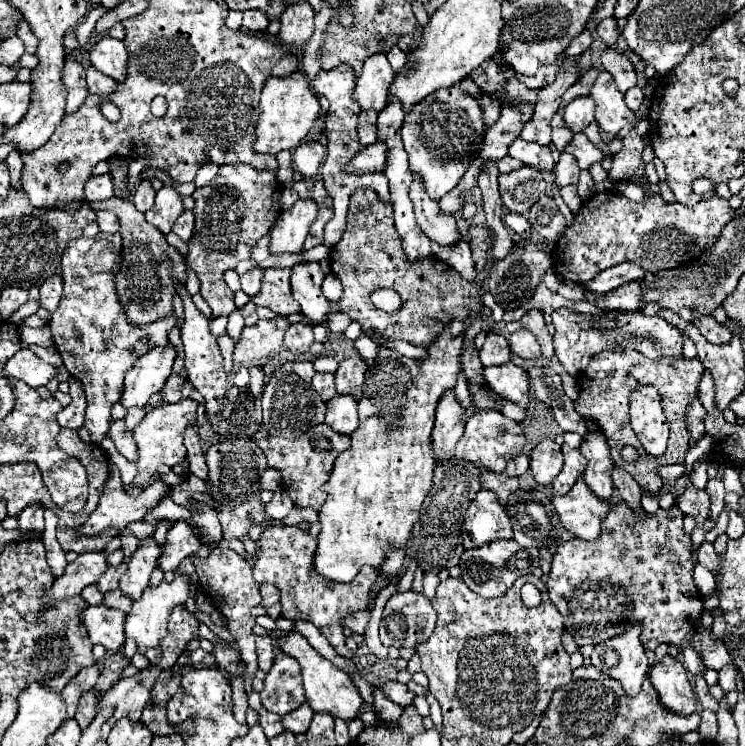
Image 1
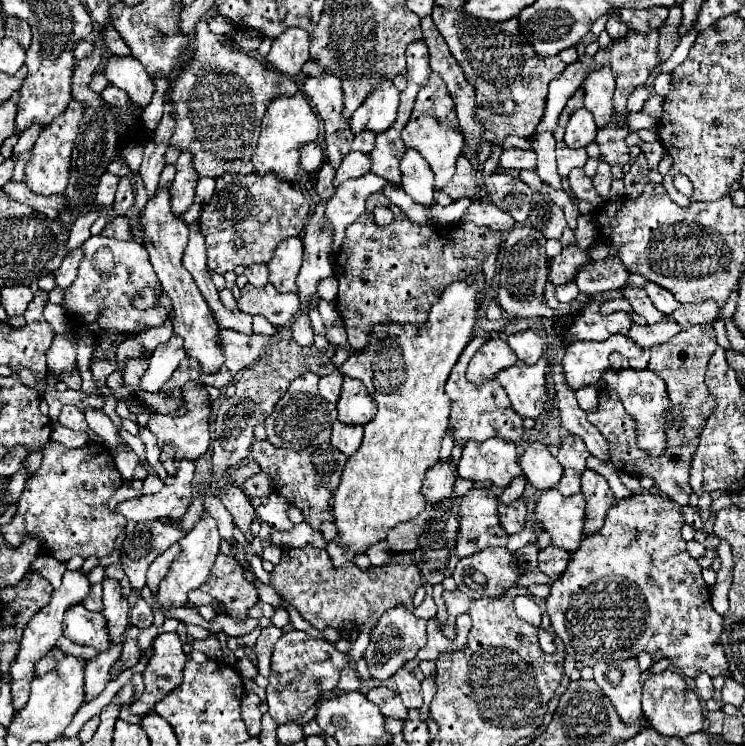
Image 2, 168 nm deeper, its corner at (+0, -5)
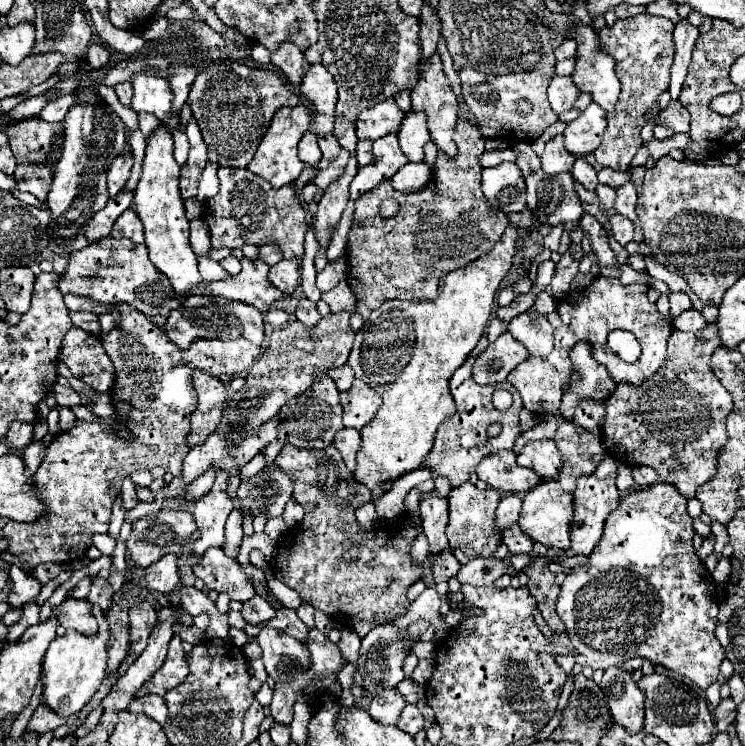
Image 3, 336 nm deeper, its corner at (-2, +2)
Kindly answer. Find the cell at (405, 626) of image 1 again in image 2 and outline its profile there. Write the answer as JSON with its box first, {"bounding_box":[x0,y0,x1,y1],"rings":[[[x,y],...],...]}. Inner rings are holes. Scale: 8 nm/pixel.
{"bounding_box":[363,607,427,681],"rings":[[[397,607],[397,609],[387,611],[387,613],[379,619],[379,623],[375,625],[375,629],[373,629],[373,633],[371,633],[369,647],[367,647],[365,655],[363,655],[363,659],[367,661],[371,679],[385,681],[385,679],[393,677],[395,671],[401,669],[407,661],[415,659],[417,651],[427,645],[425,627],[427,627],[427,621],[417,619],[417,617],[415,617],[411,611],[407,611],[405,607]]]}

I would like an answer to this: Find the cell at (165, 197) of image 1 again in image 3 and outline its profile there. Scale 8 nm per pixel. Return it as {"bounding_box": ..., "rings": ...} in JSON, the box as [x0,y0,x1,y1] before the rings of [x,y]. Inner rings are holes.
{"bounding_box":[181,120,207,198],"rings":[[[189,120],[189,126],[185,130],[191,150],[189,150],[189,158],[187,162],[181,166],[181,196],[183,198],[191,198],[197,194],[197,184],[199,184],[199,176],[203,172],[203,168],[207,166],[207,146],[201,138],[201,132],[195,124],[195,120]]]}

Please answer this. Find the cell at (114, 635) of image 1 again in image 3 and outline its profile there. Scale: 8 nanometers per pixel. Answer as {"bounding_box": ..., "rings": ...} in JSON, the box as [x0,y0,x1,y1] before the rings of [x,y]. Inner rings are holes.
{"bounding_box":[53,598,97,636],"rings":[[[67,598],[63,604],[59,604],[53,614],[59,616],[61,626],[73,628],[85,636],[95,636],[97,634],[97,620],[91,614],[91,604],[87,600],[77,600],[77,598]]]}

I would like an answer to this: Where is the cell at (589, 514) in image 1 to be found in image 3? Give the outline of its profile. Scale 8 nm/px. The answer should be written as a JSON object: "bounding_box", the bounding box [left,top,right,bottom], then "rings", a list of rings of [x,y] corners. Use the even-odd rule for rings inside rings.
{"bounding_box":[519,480,573,548],"rings":[[[545,480],[523,498],[523,508],[519,516],[521,530],[531,536],[531,540],[541,542],[549,548],[569,548],[569,522],[573,522],[573,494],[565,492],[557,480]]]}

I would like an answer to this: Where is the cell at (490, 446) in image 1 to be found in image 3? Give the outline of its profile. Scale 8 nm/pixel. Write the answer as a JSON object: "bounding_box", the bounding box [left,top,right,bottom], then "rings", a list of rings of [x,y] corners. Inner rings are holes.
{"bounding_box":[475,450,541,494],"rings":[[[501,450],[493,456],[485,456],[485,460],[477,464],[475,472],[479,480],[505,494],[527,492],[541,480],[533,470],[517,468],[513,450]]]}

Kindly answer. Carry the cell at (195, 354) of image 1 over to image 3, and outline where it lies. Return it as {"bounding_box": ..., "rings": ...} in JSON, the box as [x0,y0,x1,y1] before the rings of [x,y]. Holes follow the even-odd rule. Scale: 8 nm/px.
{"bounding_box":[135,126,203,296],"rings":[[[159,126],[145,150],[143,174],[135,188],[135,210],[145,226],[145,244],[149,248],[149,260],[153,266],[169,278],[175,296],[187,296],[187,290],[201,284],[203,278],[197,270],[197,258],[189,246],[189,220],[185,216],[185,204],[179,194],[179,164],[173,158],[173,138],[165,126]]]}

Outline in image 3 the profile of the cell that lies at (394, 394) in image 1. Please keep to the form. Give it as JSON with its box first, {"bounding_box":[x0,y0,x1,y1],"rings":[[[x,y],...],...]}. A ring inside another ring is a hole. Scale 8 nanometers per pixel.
{"bounding_box":[347,224,517,490],"rings":[[[509,224],[509,228],[503,234],[505,236],[493,246],[491,252],[467,264],[465,268],[449,272],[439,282],[437,300],[433,302],[401,302],[401,300],[385,302],[381,308],[371,312],[369,320],[363,324],[361,332],[357,334],[347,364],[353,368],[355,378],[361,378],[369,386],[373,386],[383,398],[383,404],[377,416],[361,430],[363,442],[361,442],[361,450],[357,452],[357,468],[353,472],[355,482],[367,486],[369,490],[381,488],[385,484],[393,484],[401,476],[413,470],[419,470],[421,464],[425,462],[425,456],[429,456],[429,448],[433,446],[439,424],[447,420],[449,416],[453,416],[455,404],[449,392],[449,378],[465,362],[469,352],[477,346],[483,334],[483,328],[489,320],[489,314],[491,314],[495,290],[499,288],[499,282],[509,272],[511,260],[515,254],[517,226]]]}

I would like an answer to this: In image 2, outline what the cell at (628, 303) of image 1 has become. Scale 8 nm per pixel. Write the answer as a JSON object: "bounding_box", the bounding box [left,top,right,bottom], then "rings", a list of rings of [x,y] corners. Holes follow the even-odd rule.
{"bounding_box":[645,283,679,315],"rings":[[[647,283],[647,285],[645,285],[645,293],[651,297],[653,305],[655,305],[663,315],[671,315],[671,313],[679,307],[679,301],[673,297],[673,293],[667,291],[665,287],[659,287],[657,283]]]}

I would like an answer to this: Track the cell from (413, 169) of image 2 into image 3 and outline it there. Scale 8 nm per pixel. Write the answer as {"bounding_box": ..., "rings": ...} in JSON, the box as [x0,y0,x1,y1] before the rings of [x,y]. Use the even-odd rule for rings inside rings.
{"bounding_box":[399,112,431,164],"rings":[[[407,112],[405,120],[401,124],[401,130],[399,130],[399,144],[401,144],[407,160],[415,162],[415,164],[425,162],[423,148],[429,140],[431,138],[429,138],[429,130],[425,124],[425,114],[423,112],[419,112],[419,114]]]}

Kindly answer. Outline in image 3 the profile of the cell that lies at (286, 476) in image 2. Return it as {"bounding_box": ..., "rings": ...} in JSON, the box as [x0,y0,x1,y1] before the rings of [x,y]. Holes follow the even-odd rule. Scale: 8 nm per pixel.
{"bounding_box":[275,444,435,638],"rings":[[[285,444],[275,458],[275,466],[281,468],[287,476],[293,476],[293,498],[305,508],[305,518],[297,528],[289,530],[289,534],[284,538],[283,548],[279,550],[279,556],[275,556],[275,576],[295,592],[299,592],[303,602],[309,602],[315,610],[325,612],[327,616],[345,616],[349,628],[353,628],[361,638],[377,624],[389,620],[389,618],[399,618],[405,614],[411,606],[407,600],[407,590],[413,582],[421,580],[423,576],[423,566],[417,564],[411,558],[411,542],[417,536],[417,530],[411,526],[411,516],[419,516],[419,500],[423,492],[429,492],[435,488],[433,480],[427,480],[419,486],[415,486],[407,496],[405,496],[404,520],[400,523],[378,522],[371,530],[365,532],[357,524],[355,510],[371,500],[371,492],[365,486],[355,486],[353,474],[347,470],[345,462],[341,460],[341,454],[335,450],[331,444],[329,448],[317,452],[304,448],[295,448],[291,444]]]}

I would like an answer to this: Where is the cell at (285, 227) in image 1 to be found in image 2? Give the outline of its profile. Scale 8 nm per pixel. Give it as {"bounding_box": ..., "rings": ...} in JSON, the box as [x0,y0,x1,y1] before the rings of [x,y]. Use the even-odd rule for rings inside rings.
{"bounding_box":[269,237,303,293],"rings":[[[301,237],[297,239],[285,239],[273,259],[269,261],[269,283],[279,293],[297,293],[297,275],[301,269],[301,257],[303,257],[303,243]]]}

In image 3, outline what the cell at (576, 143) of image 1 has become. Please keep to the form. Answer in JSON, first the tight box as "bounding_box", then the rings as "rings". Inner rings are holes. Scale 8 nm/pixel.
{"bounding_box":[541,134,575,174],"rings":[[[559,134],[545,144],[545,152],[541,154],[541,168],[545,174],[559,174],[559,172],[571,172],[575,164],[575,156],[567,152],[563,147],[563,135]]]}

